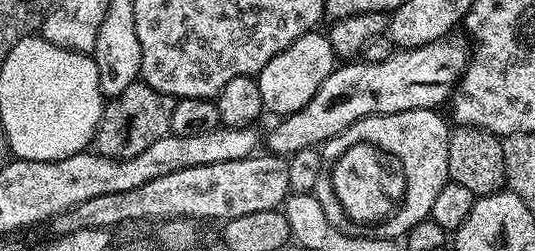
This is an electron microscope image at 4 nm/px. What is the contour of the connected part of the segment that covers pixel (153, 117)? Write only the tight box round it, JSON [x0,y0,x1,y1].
[94,80,176,158]

